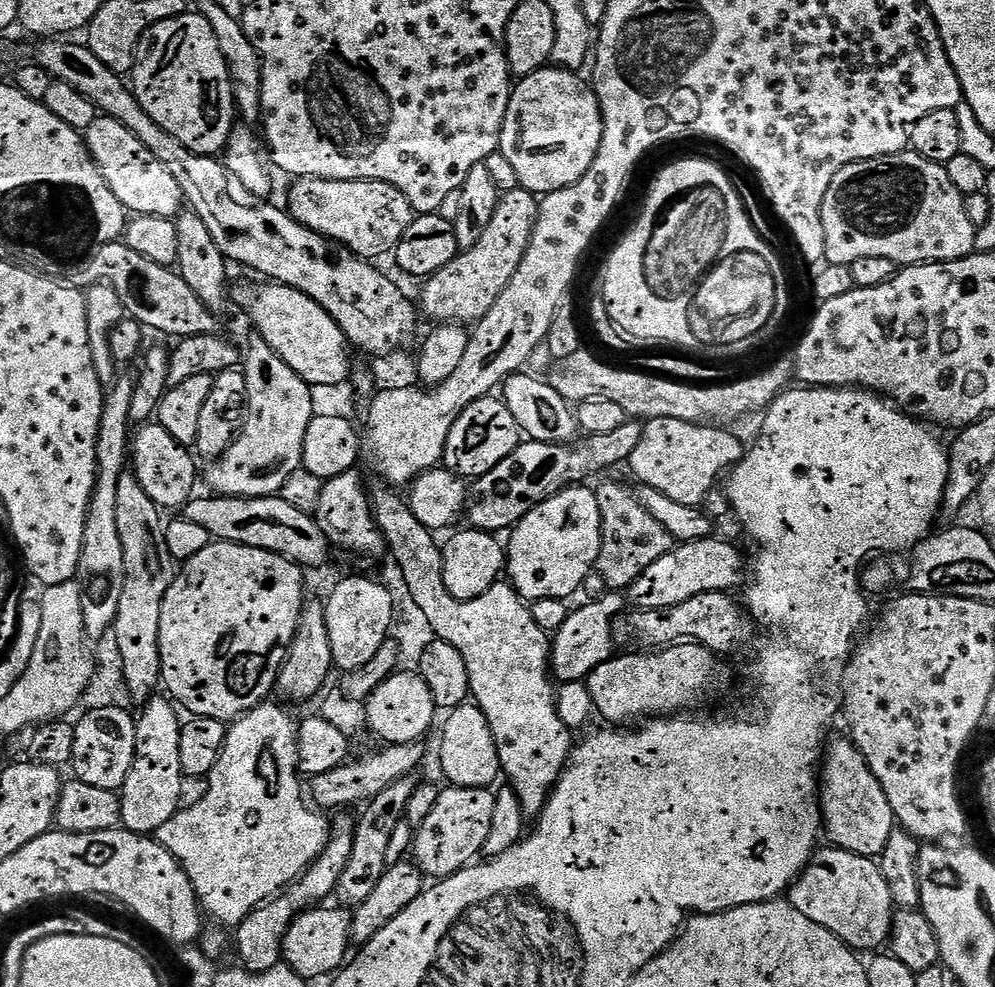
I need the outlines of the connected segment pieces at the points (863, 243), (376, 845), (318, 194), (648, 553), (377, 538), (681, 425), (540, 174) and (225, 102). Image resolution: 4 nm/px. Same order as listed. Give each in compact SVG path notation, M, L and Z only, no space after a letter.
M905 150L893 156L879 156L873 160L859 160L853 164L847 164L842 170L838 170L838 174L834 174L834 182L830 182L830 190L826 190L826 198L822 198L820 217L824 235L824 260L829 264L850 266L854 262L858 262L858 258L890 258L890 262L894 262L898 266L915 266L917 264L946 264L949 260L961 260L971 256L977 251L977 228L966 215L964 198L965 196L958 190L958 186L954 186L954 182L950 182L950 174L945 165L930 162L911 150Z
M415 775L408 776L404 780L394 782L394 786L388 786L378 794L378 798L371 800L363 809L364 812L354 824L352 836L352 853L350 862L346 862L346 870L342 870L342 878L338 882L334 893L335 899L343 907L354 910L374 891L374 886L382 882L382 874L390 865L386 862L386 850L390 847L390 834L405 819L404 811L410 802L410 796L414 794L418 785Z
M305 176L293 184L296 185L286 203L291 216L325 240L340 243L361 260L376 262L387 252L388 255L395 253L414 219L406 194L381 180L323 180L317 176Z
M600 484L595 485L594 491L598 498L602 534L595 571L598 576L600 572L609 589L626 590L652 563L658 562L662 554L673 548L674 541L666 526L662 526L662 522L658 522L658 518L654 518L646 506L642 506L631 487L628 489L620 484Z
M355 471L347 472L325 483L322 498L314 513L315 520L333 549L341 548L356 556L385 555L384 535L376 527L369 493L366 488L364 492L364 484L356 475Z
M658 418L644 424L642 438L634 446L630 469L640 484L658 490L658 494L666 494L666 498L674 498L682 506L700 506L710 490L717 487L716 479L735 468L745 451L746 444L727 427Z
M557 66L539 68L534 74L523 77L513 87L500 131L499 155L508 156L508 164L516 175L515 183L528 192L547 194L557 192L578 182L590 170L600 149L604 133L604 119L593 85L575 71Z
M189 10L183 16L163 20L146 30L136 47L130 87L144 113L158 122L158 126L162 126L162 130L166 130L166 134L173 136L182 147L198 156L216 156L225 151L238 113L232 103L228 63L218 46L218 38L214 38L214 30L210 30L210 22L206 22L204 16Z

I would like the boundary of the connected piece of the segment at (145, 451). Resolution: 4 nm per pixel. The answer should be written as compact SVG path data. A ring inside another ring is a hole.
M149 422L137 432L140 433L137 436L135 433L134 445L130 450L130 462L134 467L138 482L142 482L142 490L146 490L146 494L150 494L152 501L161 510L183 509L196 492L194 491L196 464L192 461L193 453L185 445L170 438L170 434L158 422Z

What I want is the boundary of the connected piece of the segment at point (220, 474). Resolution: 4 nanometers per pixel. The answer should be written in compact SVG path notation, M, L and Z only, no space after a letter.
M252 334L252 337L248 340L248 352L246 348L246 355L242 360L242 371L246 378L246 390L248 391L248 407L246 409L246 419L240 429L240 434L237 436L236 441L228 447L224 455L215 463L211 465L212 468L208 472L208 484L213 493L218 496L237 496L240 499L258 499L260 496L275 496L282 490L282 486L290 474L294 474L294 470L298 470L304 463L304 443L306 442L306 430L310 430L310 422L314 415L314 409L312 409L312 392L313 389L306 383L306 381L298 375L294 370L290 370L290 366L286 366L279 354L273 350L267 342L259 336L259 334Z

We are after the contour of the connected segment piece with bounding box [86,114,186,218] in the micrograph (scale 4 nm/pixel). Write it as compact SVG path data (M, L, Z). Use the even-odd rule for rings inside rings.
M100 114L96 121L88 127L86 133L88 152L96 165L102 170L110 190L114 190L114 198L122 202L129 213L138 216L166 216L176 218L185 207L184 191L178 186L178 178L134 138L134 134L122 122Z

